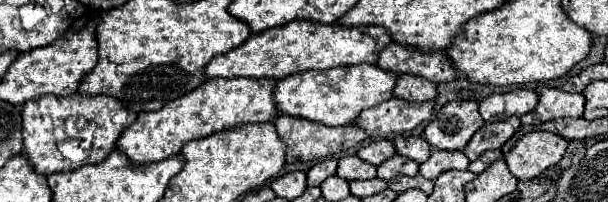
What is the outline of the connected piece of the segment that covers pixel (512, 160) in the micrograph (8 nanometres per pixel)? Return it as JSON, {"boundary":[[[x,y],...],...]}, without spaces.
{"boundary":[[[546,131],[524,135],[506,155],[506,165],[516,179],[534,179],[548,167],[556,165],[566,153],[566,139]]]}

